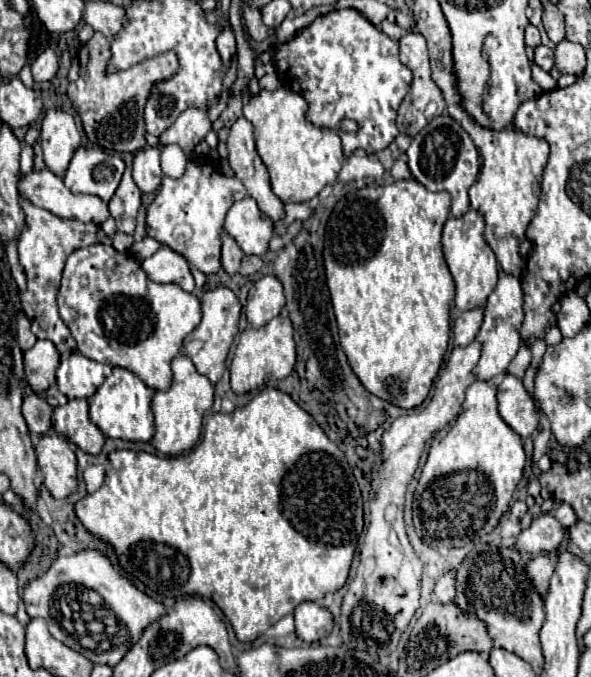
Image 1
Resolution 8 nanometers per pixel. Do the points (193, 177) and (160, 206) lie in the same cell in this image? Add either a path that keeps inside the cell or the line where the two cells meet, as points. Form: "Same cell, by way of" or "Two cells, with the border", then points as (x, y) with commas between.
Same cell, by way of (189, 193)

